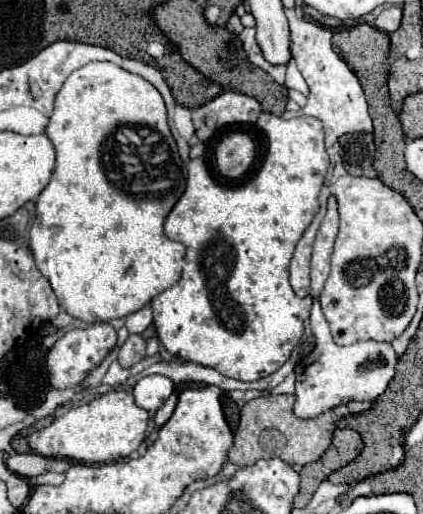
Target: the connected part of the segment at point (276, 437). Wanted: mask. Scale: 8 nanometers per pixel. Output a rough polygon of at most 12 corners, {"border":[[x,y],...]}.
{"border":[[294,396],[244,404],[228,458],[306,466],[332,444],[336,422],[370,402],[318,418],[292,412]]}

